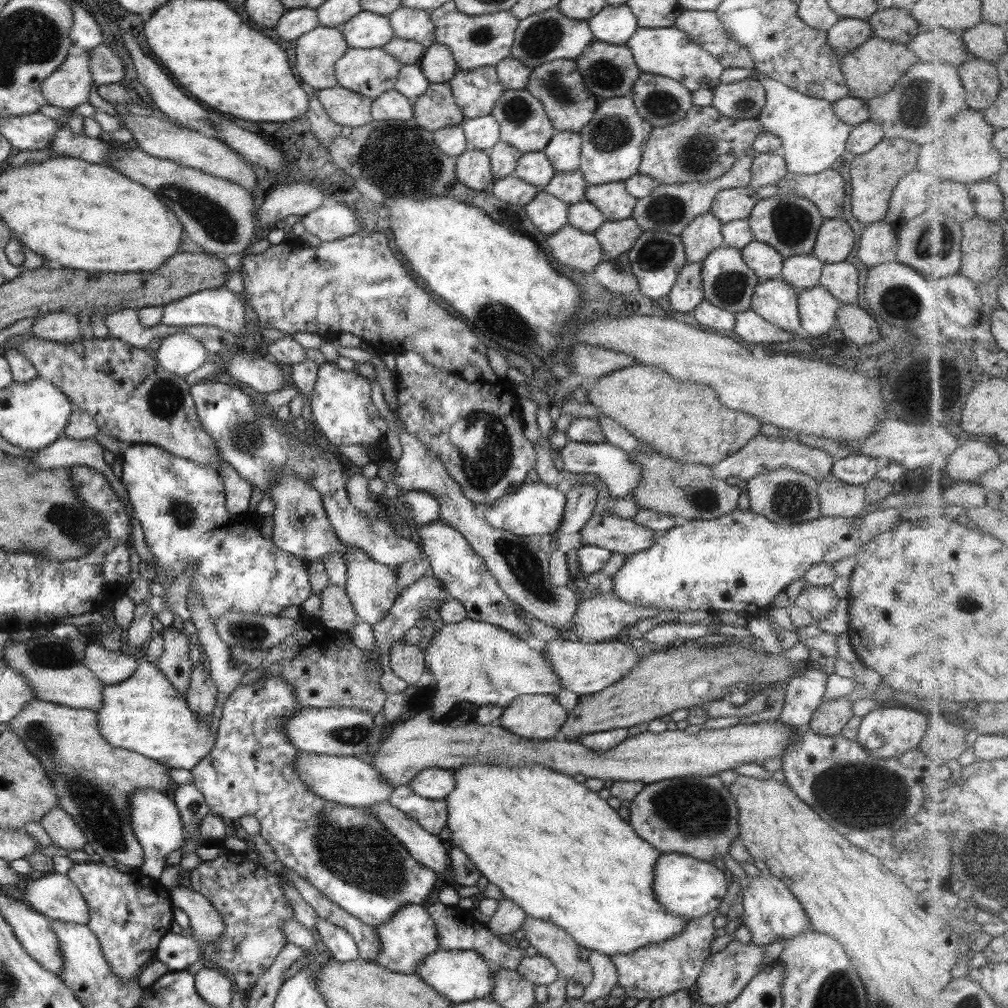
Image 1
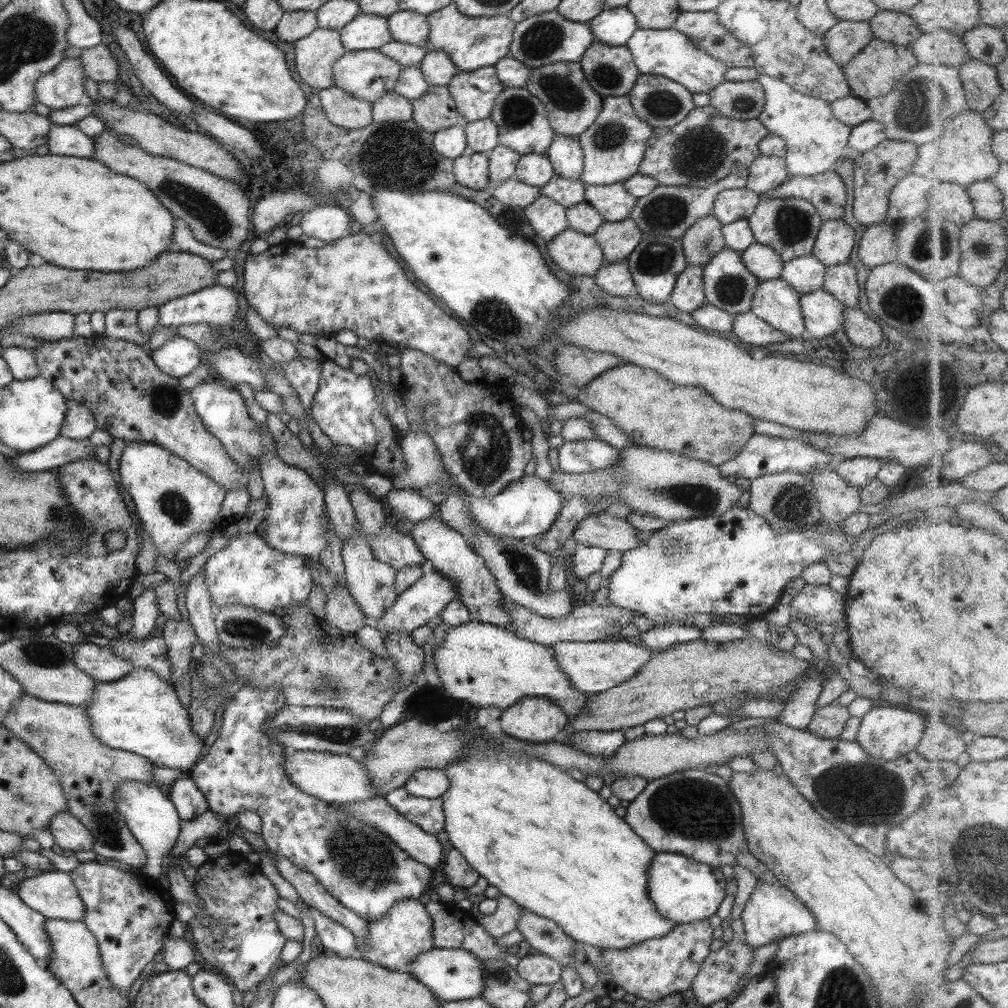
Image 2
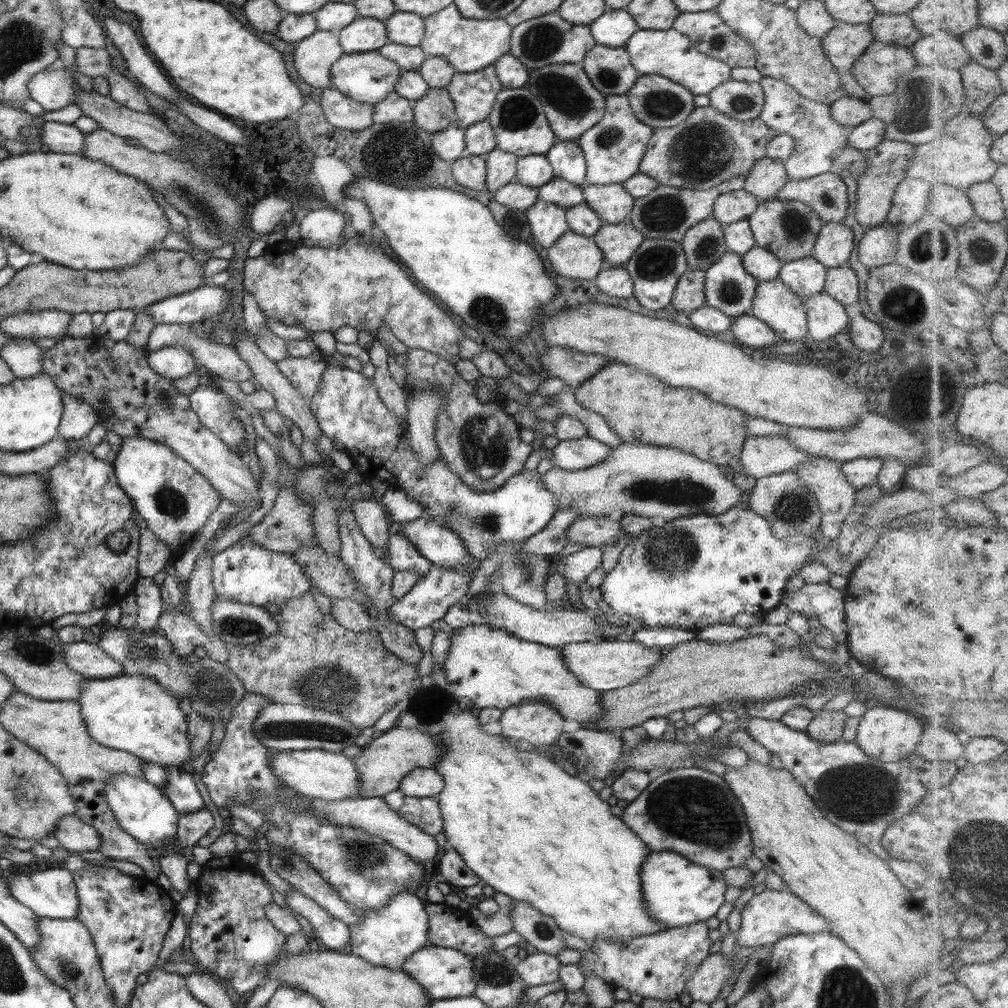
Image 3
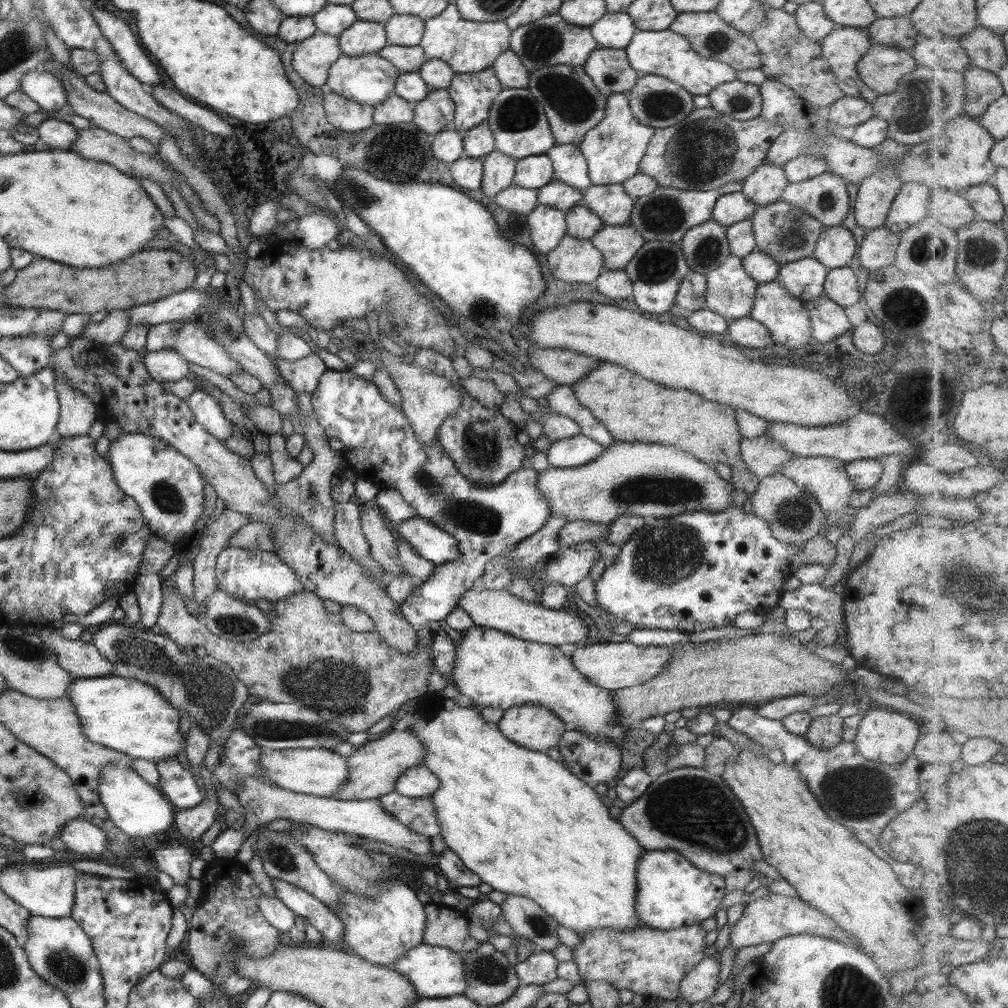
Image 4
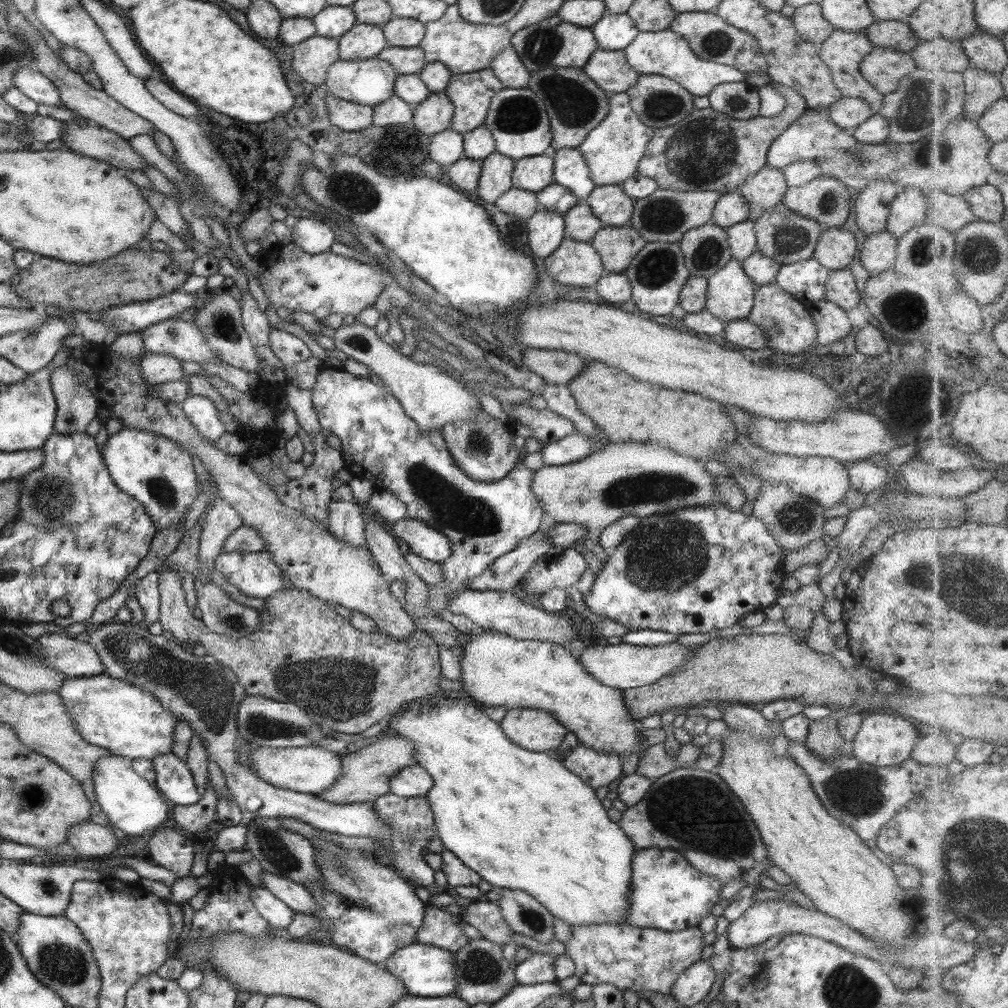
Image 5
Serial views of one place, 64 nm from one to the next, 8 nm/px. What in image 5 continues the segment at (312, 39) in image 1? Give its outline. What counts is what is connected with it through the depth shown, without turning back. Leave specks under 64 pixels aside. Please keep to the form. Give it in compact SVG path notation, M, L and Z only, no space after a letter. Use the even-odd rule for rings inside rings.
M316 34L292 46L292 68L309 84L323 84L328 68L338 60L338 39Z

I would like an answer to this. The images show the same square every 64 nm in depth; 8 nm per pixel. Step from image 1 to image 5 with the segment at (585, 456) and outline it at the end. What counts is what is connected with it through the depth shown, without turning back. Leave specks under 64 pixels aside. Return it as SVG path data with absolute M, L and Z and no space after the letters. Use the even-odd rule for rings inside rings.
M577 432L555 442L545 443L538 451L545 467L569 464L593 452L588 438Z

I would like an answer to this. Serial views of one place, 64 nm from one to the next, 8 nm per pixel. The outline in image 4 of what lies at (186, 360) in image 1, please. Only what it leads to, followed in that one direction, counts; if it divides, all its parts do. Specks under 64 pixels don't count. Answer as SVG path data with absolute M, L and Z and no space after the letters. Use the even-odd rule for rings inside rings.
M174 350L142 352L143 367L147 375L157 383L189 377L188 364Z

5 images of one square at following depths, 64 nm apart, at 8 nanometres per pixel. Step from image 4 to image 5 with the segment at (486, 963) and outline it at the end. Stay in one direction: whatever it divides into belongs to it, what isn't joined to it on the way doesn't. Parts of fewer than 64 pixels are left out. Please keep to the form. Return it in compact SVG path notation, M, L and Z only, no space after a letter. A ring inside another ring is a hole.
M469 939L461 948L452 952L453 981L455 990L449 993L468 1006L477 1002L493 1004L499 997L508 993L515 981L513 964L503 959L502 946L485 939Z

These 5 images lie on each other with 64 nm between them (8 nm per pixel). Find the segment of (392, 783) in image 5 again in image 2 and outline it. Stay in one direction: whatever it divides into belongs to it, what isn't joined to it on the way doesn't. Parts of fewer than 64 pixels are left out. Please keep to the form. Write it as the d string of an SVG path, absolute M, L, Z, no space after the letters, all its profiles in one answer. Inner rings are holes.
M420 768L411 773L402 787L409 796L432 799L440 797L446 791L448 780L442 769Z

